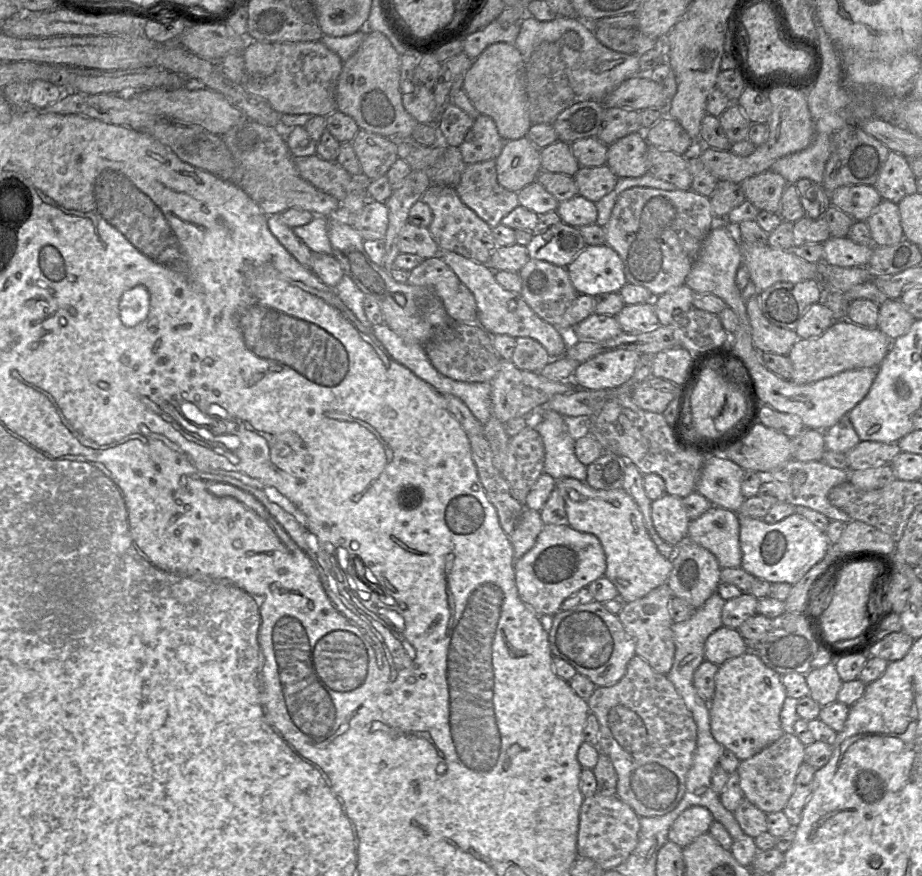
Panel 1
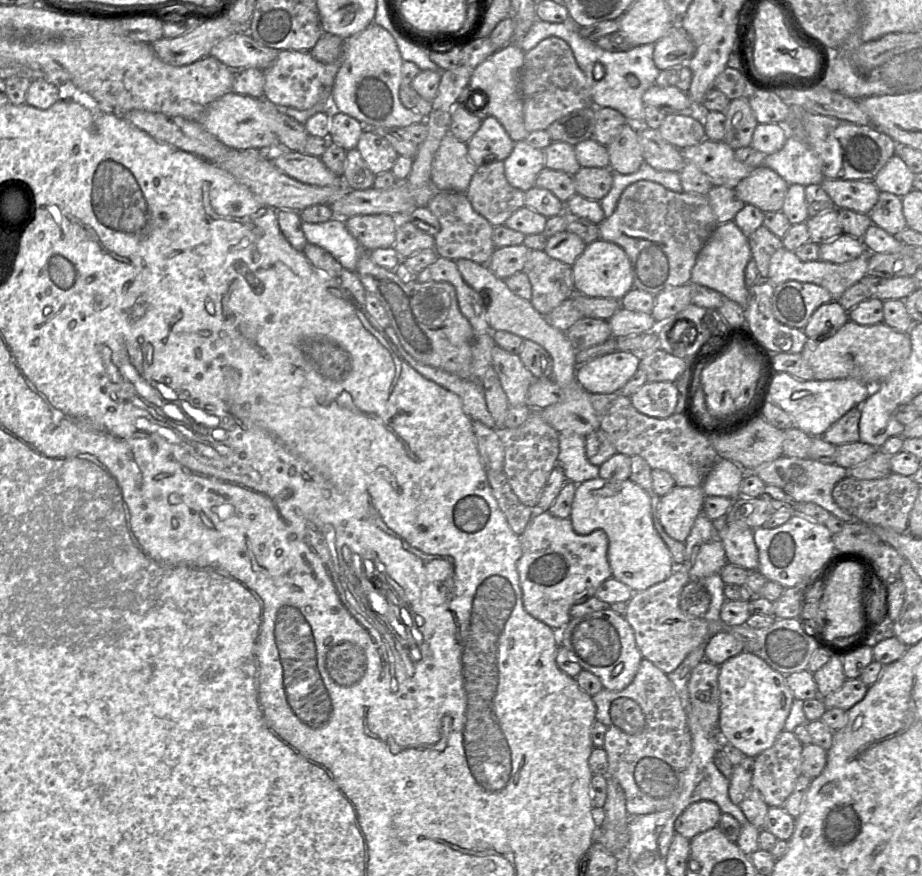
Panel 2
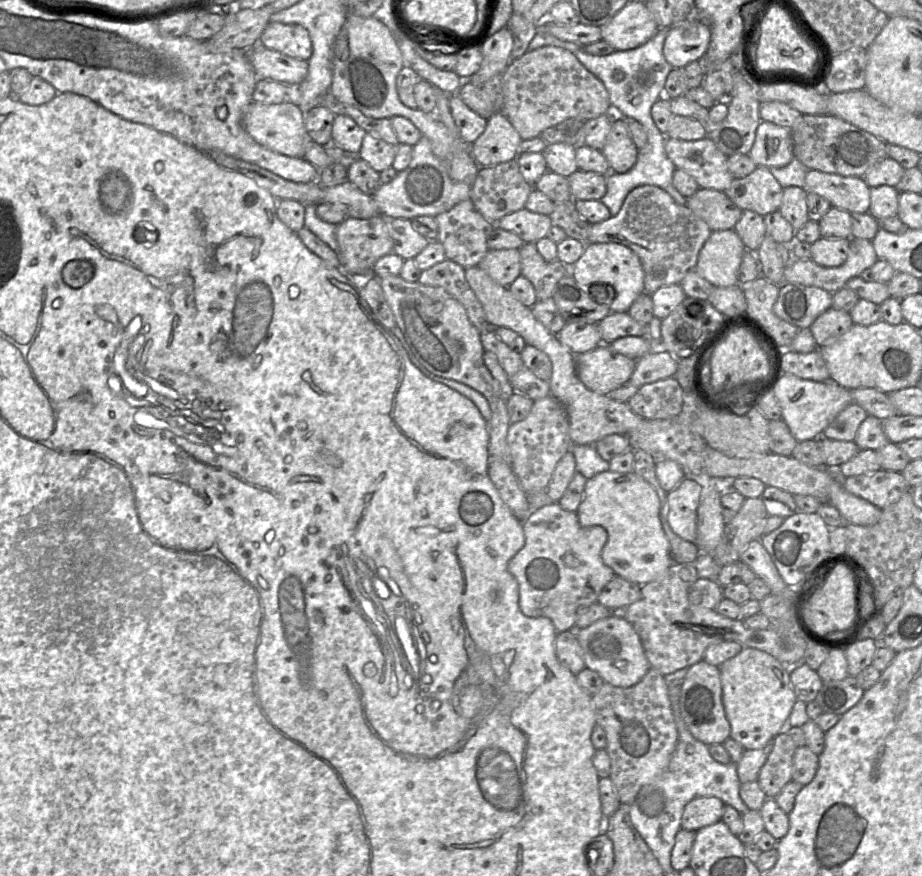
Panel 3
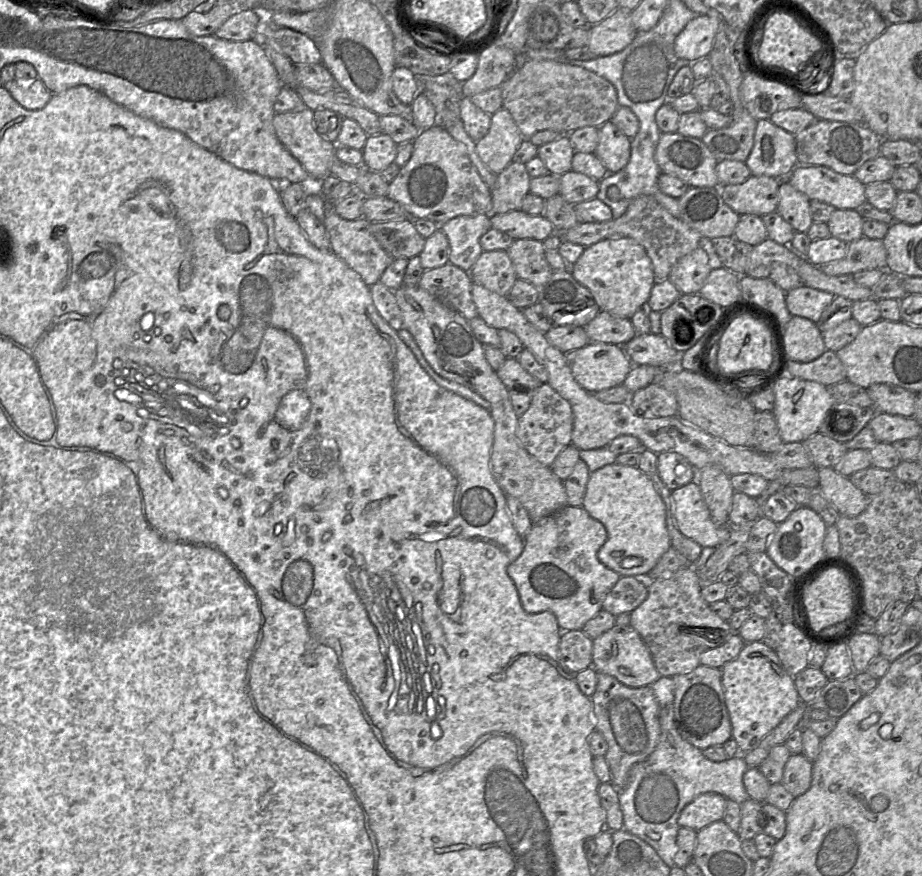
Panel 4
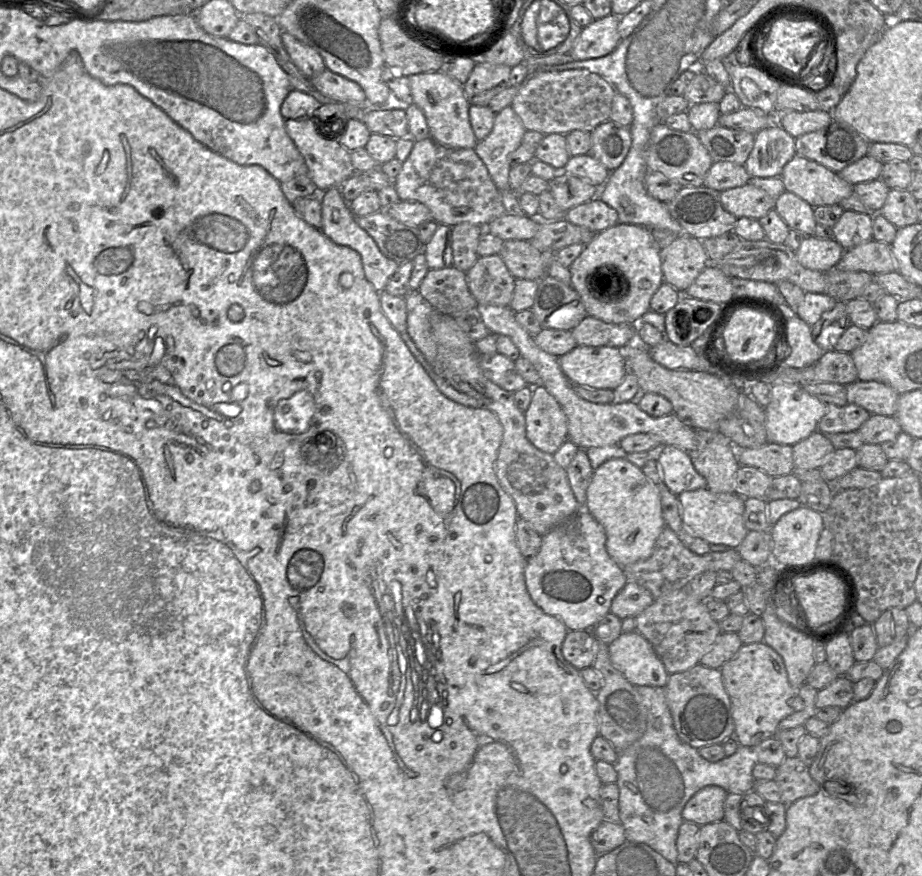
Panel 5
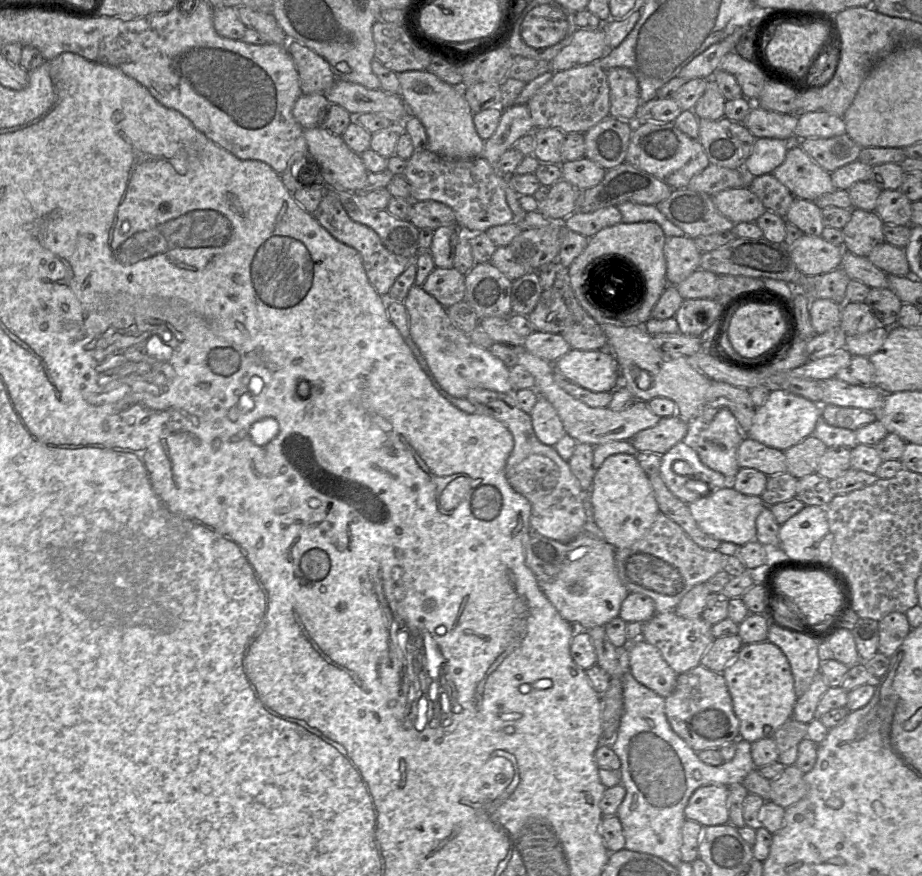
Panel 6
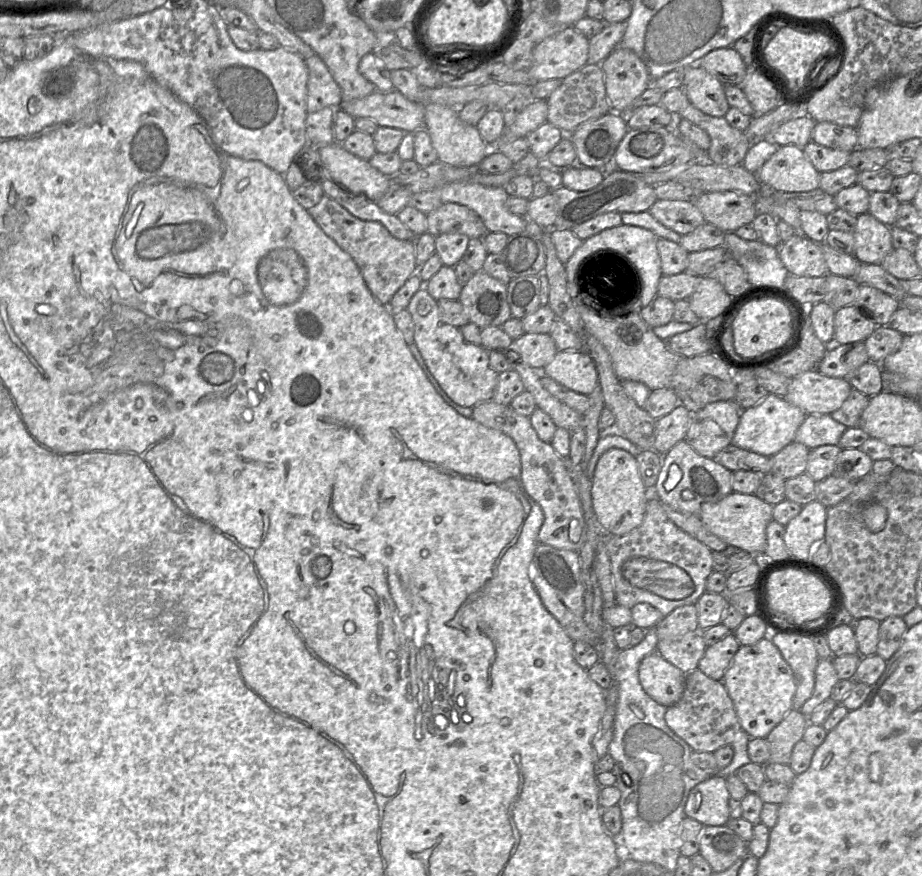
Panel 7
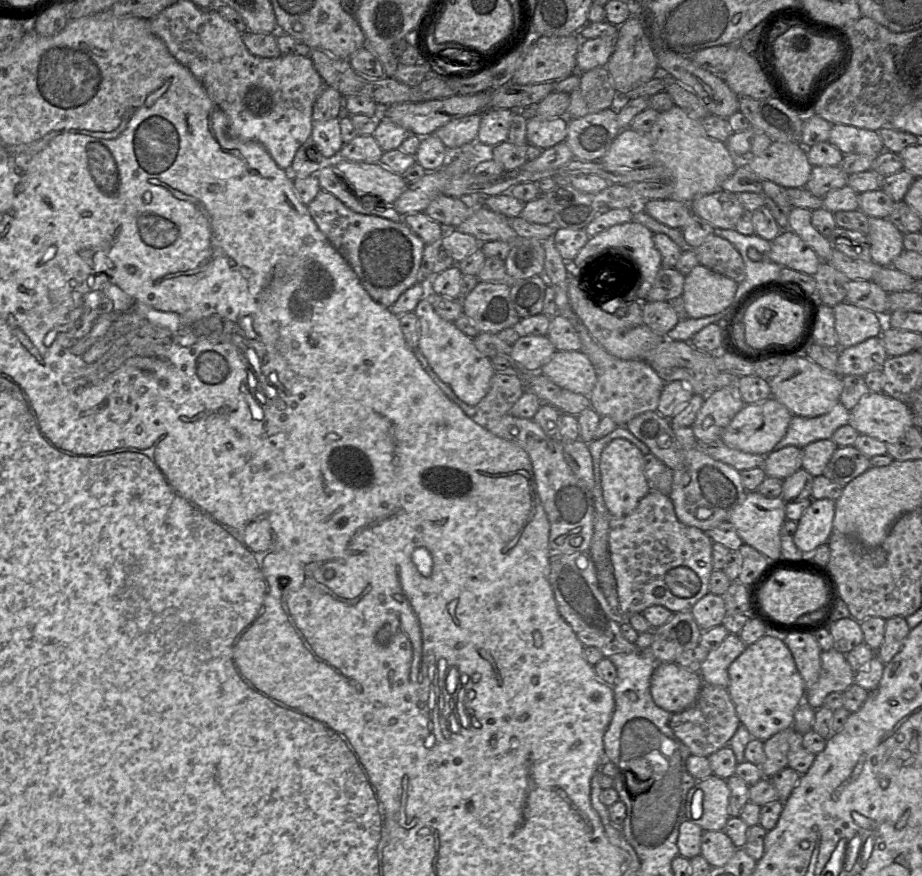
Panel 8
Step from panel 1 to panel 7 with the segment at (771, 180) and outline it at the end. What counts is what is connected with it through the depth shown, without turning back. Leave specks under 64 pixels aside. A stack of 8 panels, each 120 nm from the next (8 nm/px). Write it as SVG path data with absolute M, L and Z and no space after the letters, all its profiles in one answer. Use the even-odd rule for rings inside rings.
M737 191L704 192L694 204L708 222L724 232L752 224L758 214L755 198Z

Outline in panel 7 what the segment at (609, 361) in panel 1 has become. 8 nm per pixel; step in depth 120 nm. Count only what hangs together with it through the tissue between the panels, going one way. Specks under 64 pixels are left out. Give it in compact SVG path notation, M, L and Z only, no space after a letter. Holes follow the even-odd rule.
M585 350L558 351L542 370L542 374L569 390L587 396L591 395L599 384L595 363Z

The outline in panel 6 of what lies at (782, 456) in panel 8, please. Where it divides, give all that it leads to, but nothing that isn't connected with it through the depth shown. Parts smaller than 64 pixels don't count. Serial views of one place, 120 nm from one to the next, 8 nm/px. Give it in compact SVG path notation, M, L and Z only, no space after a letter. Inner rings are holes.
M811 435L785 451L787 472L796 479L816 473L826 445Z

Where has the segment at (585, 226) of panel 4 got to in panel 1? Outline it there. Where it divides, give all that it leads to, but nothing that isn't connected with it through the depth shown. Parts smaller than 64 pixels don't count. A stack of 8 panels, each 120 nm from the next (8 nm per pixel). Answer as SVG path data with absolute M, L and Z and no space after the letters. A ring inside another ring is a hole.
M632 187L619 195L603 228L605 244L619 255L627 282L645 287L655 298L685 284L703 242L715 224L709 197L691 189L665 191Z

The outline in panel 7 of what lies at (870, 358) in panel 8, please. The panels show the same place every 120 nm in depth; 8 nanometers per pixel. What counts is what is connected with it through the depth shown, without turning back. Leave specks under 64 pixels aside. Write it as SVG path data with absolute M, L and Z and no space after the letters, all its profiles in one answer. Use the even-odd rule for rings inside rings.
M863 341L833 344L829 346L816 369L829 377L847 379L853 371L868 361L869 357Z

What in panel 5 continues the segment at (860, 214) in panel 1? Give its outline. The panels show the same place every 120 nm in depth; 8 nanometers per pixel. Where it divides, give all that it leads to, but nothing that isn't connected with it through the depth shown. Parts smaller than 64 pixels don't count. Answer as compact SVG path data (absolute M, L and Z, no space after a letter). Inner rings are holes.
M796 154L780 175L785 190L808 202L813 208L839 204L854 194L853 186L838 173Z

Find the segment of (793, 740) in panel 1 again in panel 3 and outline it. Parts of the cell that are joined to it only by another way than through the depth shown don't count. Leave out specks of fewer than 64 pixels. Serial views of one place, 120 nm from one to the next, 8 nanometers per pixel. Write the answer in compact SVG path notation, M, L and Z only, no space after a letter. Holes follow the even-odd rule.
M786 731L771 742L771 750L757 782L767 798L775 798L792 781L793 757L797 746Z

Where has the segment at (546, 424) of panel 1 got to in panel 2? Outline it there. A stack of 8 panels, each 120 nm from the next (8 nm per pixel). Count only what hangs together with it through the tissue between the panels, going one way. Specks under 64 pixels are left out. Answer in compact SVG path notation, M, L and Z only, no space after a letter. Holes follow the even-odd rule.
M562 431L559 433L558 466L562 468L567 481L576 485L599 477L599 467L591 464L587 459L585 438L571 431Z

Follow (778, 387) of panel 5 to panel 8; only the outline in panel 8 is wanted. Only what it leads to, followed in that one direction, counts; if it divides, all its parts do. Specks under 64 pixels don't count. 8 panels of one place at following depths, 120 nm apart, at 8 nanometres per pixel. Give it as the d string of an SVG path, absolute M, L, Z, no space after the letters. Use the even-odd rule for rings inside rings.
M773 397L762 402L745 404L723 431L721 441L742 452L767 456L785 436L793 416L786 406Z

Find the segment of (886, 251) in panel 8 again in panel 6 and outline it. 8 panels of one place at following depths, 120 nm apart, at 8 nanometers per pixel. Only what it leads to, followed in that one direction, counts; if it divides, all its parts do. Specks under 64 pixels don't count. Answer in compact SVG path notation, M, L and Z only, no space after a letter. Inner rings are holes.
M852 209L849 222L841 230L844 249L856 256L866 257L875 246L885 242L883 225L875 211Z

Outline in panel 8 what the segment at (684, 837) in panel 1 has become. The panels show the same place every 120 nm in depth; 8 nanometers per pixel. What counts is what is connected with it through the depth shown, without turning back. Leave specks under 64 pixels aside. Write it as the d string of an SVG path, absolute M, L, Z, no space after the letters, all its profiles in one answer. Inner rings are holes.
M714 774L698 780L690 789L686 818L703 831L722 831L730 818L730 788L726 779Z

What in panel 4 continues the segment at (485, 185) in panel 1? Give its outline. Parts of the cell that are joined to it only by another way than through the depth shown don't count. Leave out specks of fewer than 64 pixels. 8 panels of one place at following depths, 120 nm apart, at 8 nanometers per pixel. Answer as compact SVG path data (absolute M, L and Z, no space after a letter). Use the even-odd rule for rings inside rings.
M515 161L497 174L495 186L491 190L491 214L521 209L524 197L530 193L530 180L525 164Z

